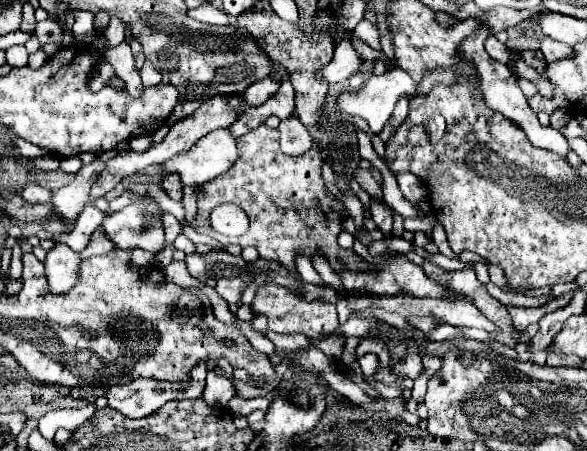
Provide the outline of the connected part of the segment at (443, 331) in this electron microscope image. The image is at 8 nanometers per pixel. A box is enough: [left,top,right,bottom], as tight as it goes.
[425,324,459,342]

